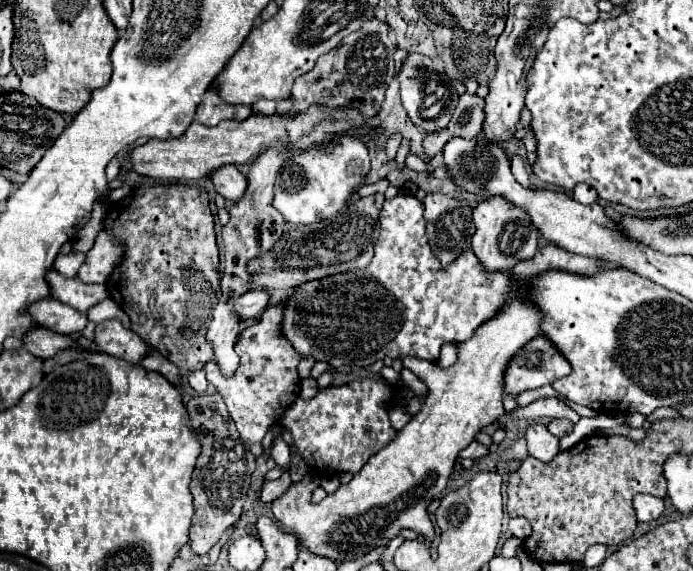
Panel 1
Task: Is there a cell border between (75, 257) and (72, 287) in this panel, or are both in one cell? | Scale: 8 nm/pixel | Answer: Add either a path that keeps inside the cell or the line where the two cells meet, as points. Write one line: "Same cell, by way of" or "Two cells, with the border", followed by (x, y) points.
Two cells, with the border (54, 269), (65, 278), (72, 278), (77, 276)

